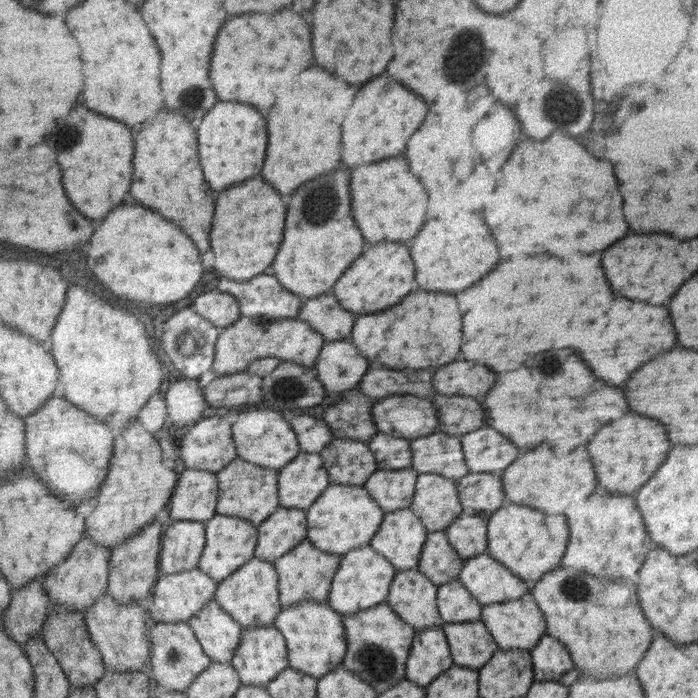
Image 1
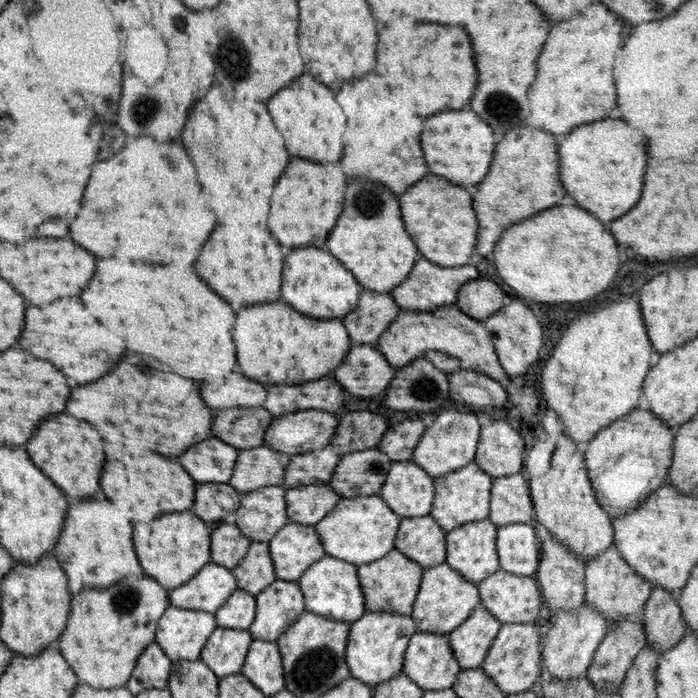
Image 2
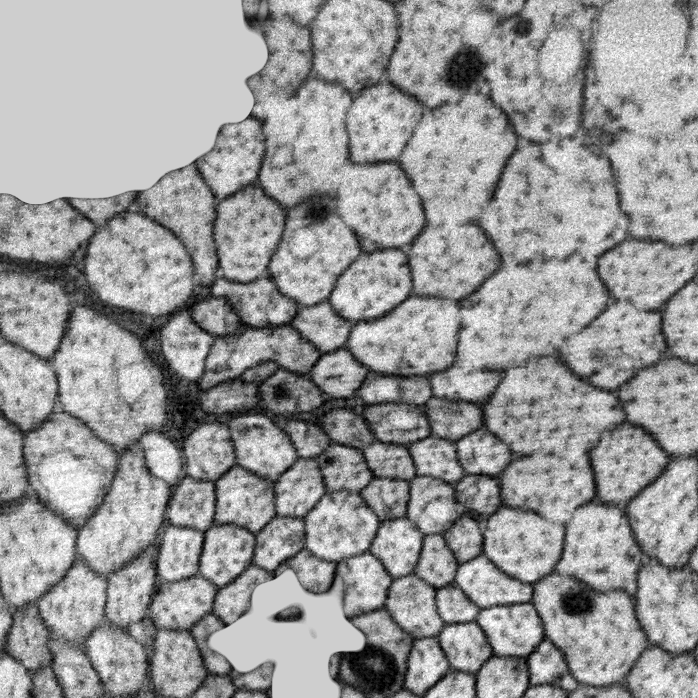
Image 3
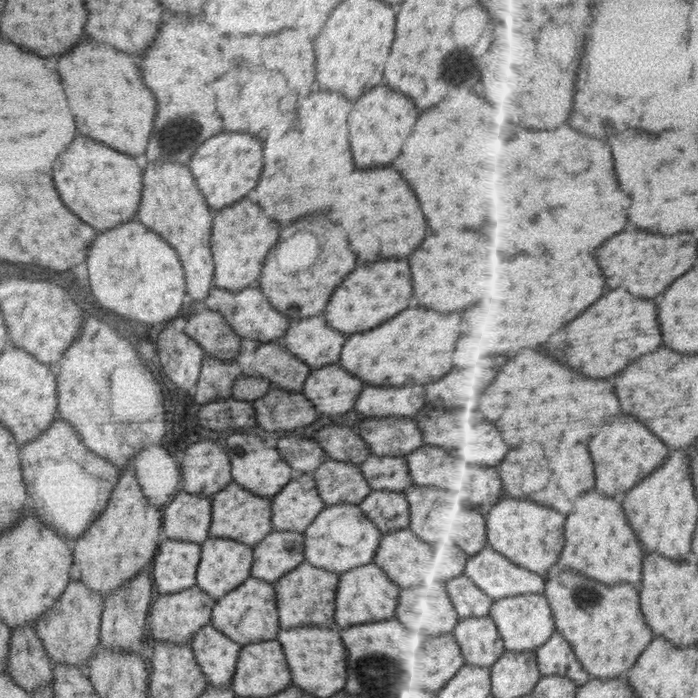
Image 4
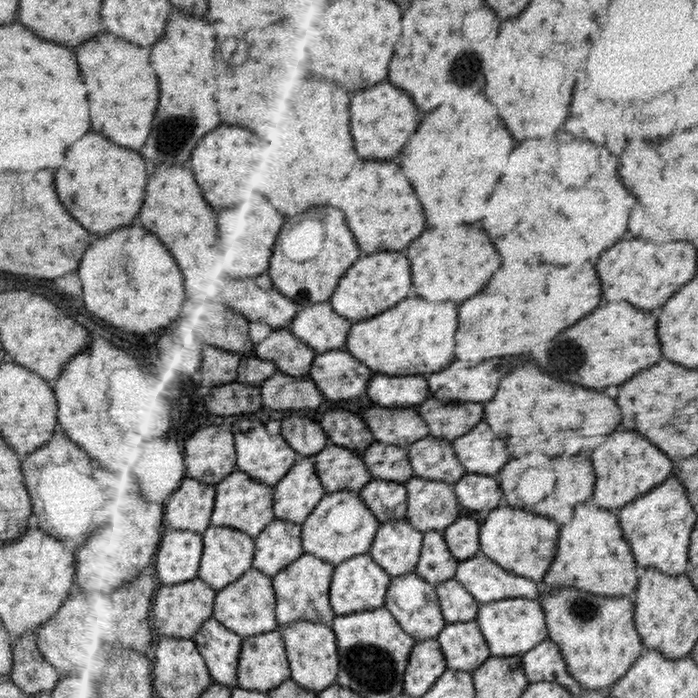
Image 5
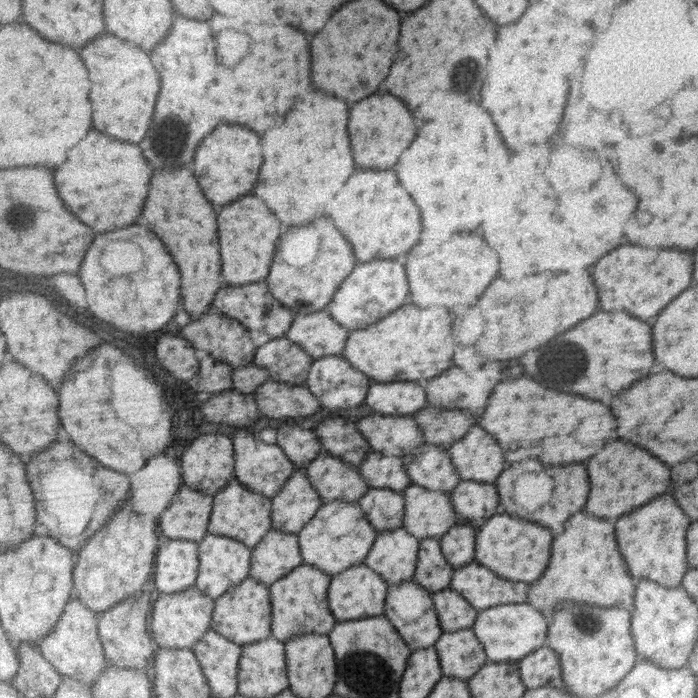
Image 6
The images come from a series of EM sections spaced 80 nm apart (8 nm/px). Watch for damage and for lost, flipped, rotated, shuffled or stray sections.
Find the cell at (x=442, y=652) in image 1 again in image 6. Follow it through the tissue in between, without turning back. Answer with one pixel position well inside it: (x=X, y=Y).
(x=425, y=670)

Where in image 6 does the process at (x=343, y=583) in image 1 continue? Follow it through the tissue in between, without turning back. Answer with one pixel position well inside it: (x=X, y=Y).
(x=359, y=593)

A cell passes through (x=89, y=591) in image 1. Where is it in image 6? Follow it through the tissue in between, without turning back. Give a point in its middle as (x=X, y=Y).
(x=74, y=647)

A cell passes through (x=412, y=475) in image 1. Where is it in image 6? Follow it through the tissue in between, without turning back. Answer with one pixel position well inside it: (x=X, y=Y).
(x=386, y=510)

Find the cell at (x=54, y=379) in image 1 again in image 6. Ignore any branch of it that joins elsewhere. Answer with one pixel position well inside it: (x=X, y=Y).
(x=19, y=406)

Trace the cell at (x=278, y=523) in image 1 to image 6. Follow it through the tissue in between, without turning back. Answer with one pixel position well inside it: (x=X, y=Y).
(x=279, y=554)

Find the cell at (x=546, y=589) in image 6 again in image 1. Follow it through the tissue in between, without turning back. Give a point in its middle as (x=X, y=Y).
(x=610, y=536)

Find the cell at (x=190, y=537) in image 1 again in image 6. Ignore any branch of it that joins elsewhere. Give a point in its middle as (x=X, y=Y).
(x=178, y=567)

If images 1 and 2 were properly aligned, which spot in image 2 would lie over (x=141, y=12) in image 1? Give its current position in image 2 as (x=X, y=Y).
(x=552, y=18)

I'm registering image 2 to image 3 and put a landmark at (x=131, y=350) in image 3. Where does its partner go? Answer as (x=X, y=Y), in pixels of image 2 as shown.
(x=572, y=350)

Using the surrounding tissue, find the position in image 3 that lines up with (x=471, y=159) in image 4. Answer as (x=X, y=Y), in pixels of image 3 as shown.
(x=472, y=159)

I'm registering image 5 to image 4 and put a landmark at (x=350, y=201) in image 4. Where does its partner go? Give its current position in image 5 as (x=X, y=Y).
(x=353, y=189)

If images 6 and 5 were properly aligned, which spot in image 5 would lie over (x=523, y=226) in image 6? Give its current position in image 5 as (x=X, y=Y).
(x=525, y=221)

